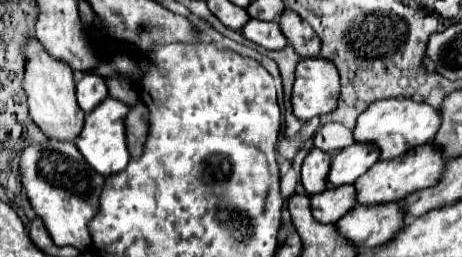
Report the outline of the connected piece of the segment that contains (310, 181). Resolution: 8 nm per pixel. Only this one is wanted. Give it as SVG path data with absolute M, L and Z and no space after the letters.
M314 147L302 163L302 183L310 195L328 189L328 169L330 169L330 155Z

